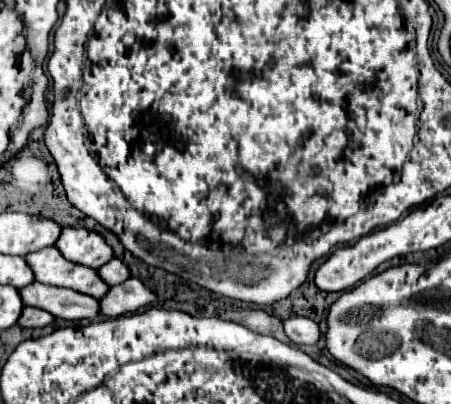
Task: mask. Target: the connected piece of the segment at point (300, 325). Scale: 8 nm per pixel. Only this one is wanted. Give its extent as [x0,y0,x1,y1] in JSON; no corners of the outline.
[283,318,319,344]

